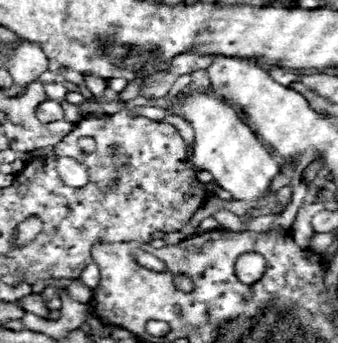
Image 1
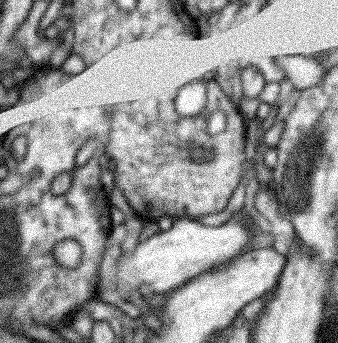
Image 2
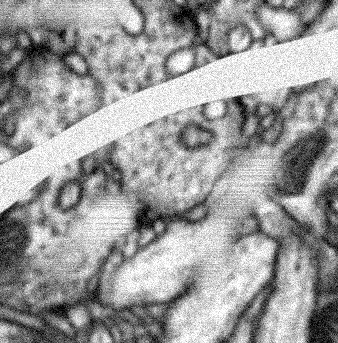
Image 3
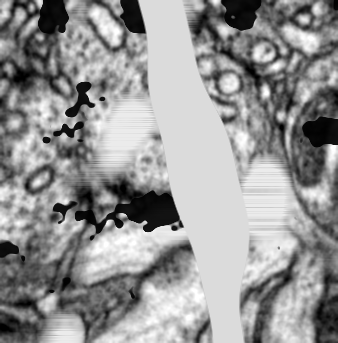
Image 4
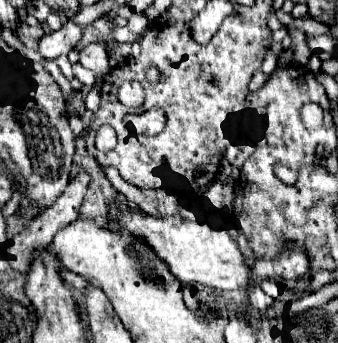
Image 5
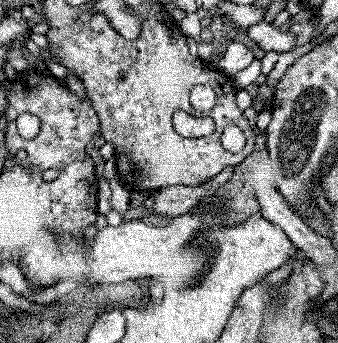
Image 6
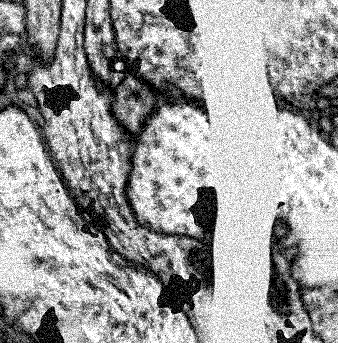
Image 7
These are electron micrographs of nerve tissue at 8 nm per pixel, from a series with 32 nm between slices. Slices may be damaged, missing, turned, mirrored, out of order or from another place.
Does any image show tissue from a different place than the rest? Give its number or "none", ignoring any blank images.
7

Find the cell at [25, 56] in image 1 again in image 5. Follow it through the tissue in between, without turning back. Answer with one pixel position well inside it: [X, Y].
[50, 45]

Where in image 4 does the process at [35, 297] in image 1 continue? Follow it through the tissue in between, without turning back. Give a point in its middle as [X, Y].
[31, 27]

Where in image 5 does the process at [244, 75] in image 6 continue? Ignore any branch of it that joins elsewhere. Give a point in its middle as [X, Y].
[86, 78]

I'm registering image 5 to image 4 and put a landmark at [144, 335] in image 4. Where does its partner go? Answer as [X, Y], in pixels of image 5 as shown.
[177, 342]

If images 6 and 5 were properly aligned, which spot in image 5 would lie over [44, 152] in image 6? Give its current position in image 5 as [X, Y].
[297, 148]

